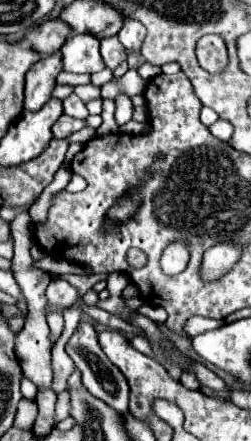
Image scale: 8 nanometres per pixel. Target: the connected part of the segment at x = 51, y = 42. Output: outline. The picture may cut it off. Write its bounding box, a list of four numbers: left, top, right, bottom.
[25,18,71,54]

